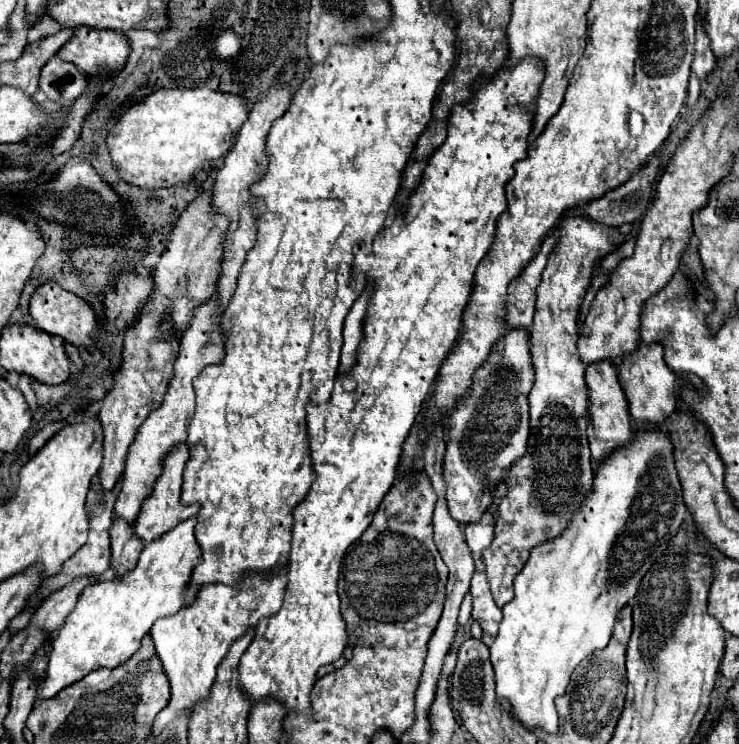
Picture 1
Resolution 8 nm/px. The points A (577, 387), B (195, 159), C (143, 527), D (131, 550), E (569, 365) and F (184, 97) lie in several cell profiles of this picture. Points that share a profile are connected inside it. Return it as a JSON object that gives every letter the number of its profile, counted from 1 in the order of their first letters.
{"A":1,"B":2,"C":3,"D":4,"E":1,"F":2}

